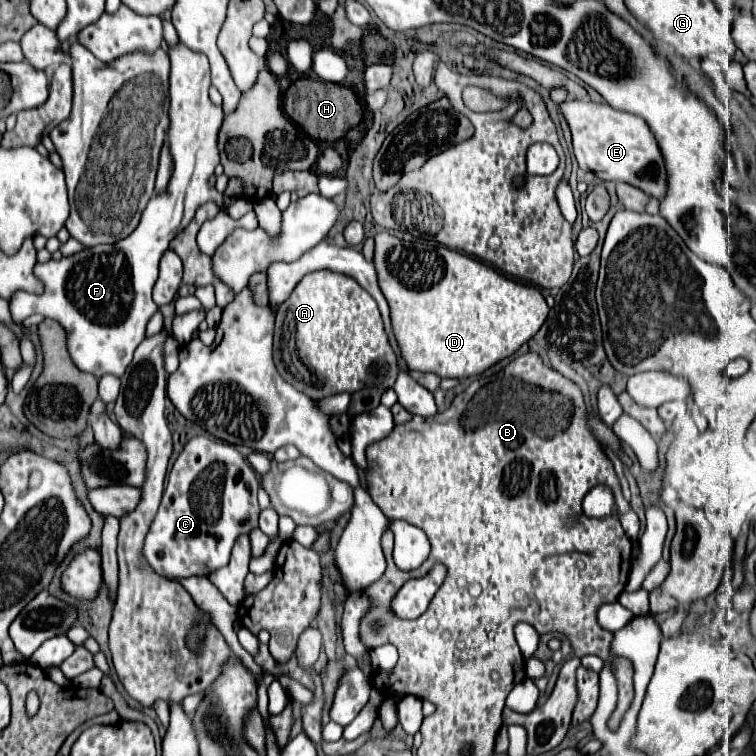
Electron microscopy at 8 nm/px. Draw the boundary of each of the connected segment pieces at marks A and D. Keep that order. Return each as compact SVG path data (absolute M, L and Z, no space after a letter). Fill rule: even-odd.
M315 271L305 275L291 297L277 309L273 361L279 375L311 399L325 399L337 393L355 393L369 385L393 387L397 379L397 359L383 331L383 321L375 299L351 277L335 271ZM291 335L295 339L295 357L291 357Z
M387 231L377 233L375 269L379 275L379 287L391 307L393 333L411 371L431 371L439 377L455 379L481 375L501 359L511 357L523 343L527 343L539 331L549 313L545 297L537 287L517 283L493 267L471 259L469 255L433 245L429 241L403 241Z

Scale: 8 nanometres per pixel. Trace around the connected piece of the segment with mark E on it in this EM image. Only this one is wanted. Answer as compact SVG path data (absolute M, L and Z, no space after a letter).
M577 99L565 101L563 105L559 105L559 111L565 115L571 127L575 157L585 173L593 173L605 183L629 183L655 199L663 199L667 195L667 167L661 155L661 147L657 147L645 119L625 111L617 111L605 103Z

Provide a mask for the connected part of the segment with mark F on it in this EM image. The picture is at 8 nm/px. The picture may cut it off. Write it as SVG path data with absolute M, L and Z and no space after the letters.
M179 43L177 47L169 49L169 59L171 59L171 75L169 75L171 125L169 125L167 141L173 155L173 179L169 181L169 187L161 195L151 197L137 229L129 237L117 241L115 245L97 245L91 249L83 249L81 253L75 253L71 257L63 257L61 261L51 259L47 263L35 265L35 277L43 283L43 293L35 295L27 291L17 291L9 303L15 323L21 323L35 313L59 321L67 331L67 347L73 363L81 367L81 371L93 373L95 377L103 377L103 375L121 377L125 373L125 367L133 359L133 351L145 337L145 327L151 315L157 311L157 305L151 299L151 289L159 275L161 255L167 251L169 241L189 225L199 205L207 201L215 201L217 205L221 205L221 195L215 189L209 189L207 185L207 179L213 175L215 167L219 165L217 135L223 123L221 107L215 107L209 99L211 81L209 81L207 57Z

